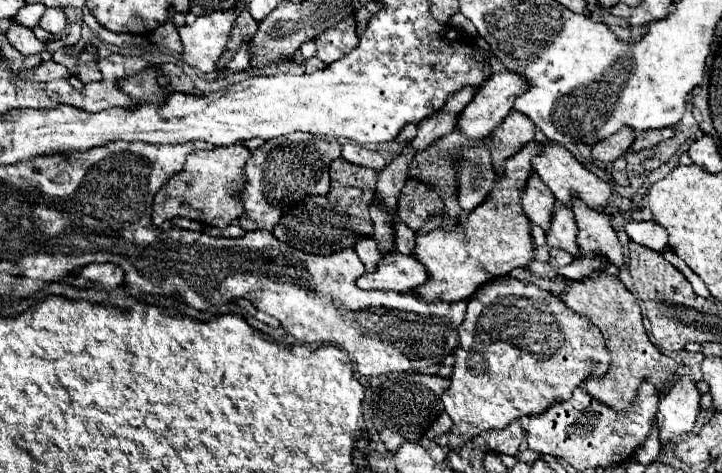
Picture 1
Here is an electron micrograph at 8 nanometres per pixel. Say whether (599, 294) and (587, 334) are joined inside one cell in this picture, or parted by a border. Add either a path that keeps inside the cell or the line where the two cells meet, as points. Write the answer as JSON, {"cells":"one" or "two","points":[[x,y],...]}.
{"cells":"two","points":[[561,298],[567,308],[573,310],[574,313],[588,318],[593,323],[593,326],[597,326],[601,331],[605,346],[612,354],[611,366]]}

